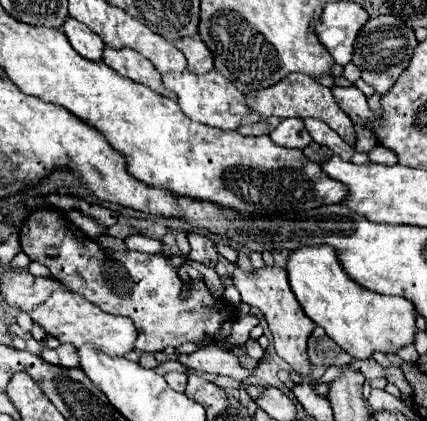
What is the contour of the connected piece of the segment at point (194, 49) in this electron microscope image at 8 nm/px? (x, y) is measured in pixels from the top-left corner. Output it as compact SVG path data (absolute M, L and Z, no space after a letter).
M180 38L176 40L176 48L186 56L190 72L204 74L204 72L214 70L212 54L200 38Z

